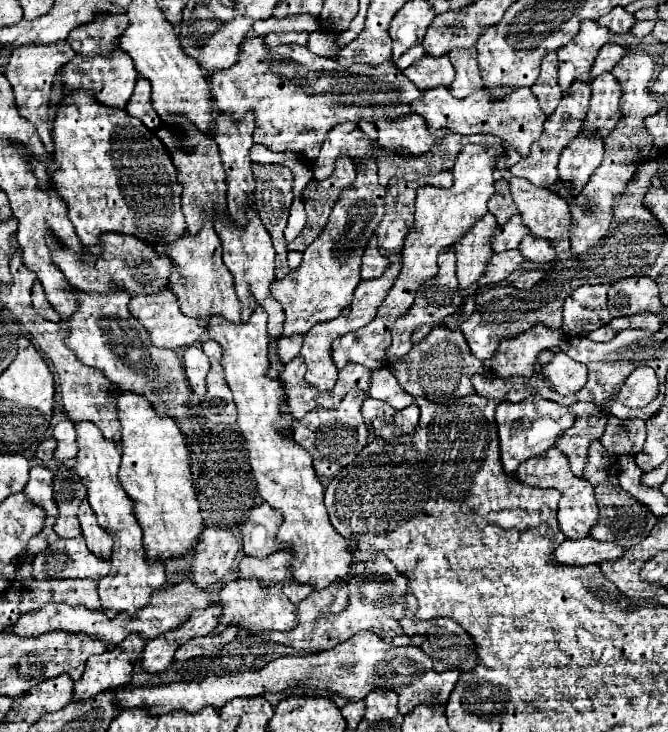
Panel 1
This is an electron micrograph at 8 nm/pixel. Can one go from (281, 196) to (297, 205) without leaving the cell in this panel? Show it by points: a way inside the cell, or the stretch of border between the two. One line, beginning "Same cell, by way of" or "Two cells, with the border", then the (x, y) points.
Two cells, with the border (287, 243), (287, 240), (285, 239), (284, 230), (286, 229), (286, 224), (288, 223), (289, 209), (295, 197)

